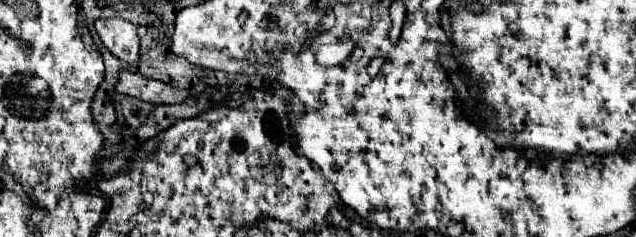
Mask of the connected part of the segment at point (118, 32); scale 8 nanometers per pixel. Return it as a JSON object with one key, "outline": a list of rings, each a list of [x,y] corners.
{"outline":[[[108,18],[108,20],[96,20],[94,22],[96,32],[102,40],[102,44],[122,62],[136,64],[140,58],[140,44],[136,26],[122,20],[122,18]]]}

